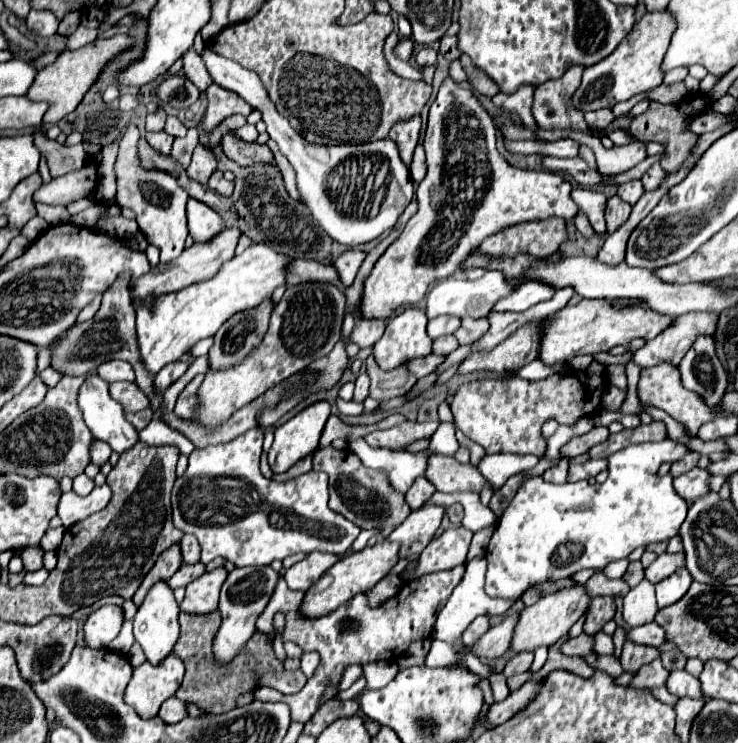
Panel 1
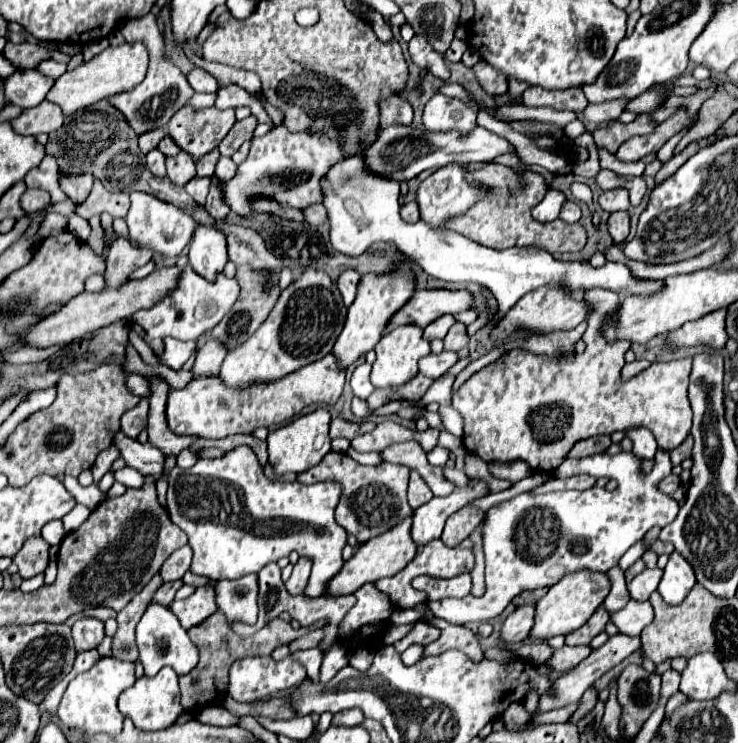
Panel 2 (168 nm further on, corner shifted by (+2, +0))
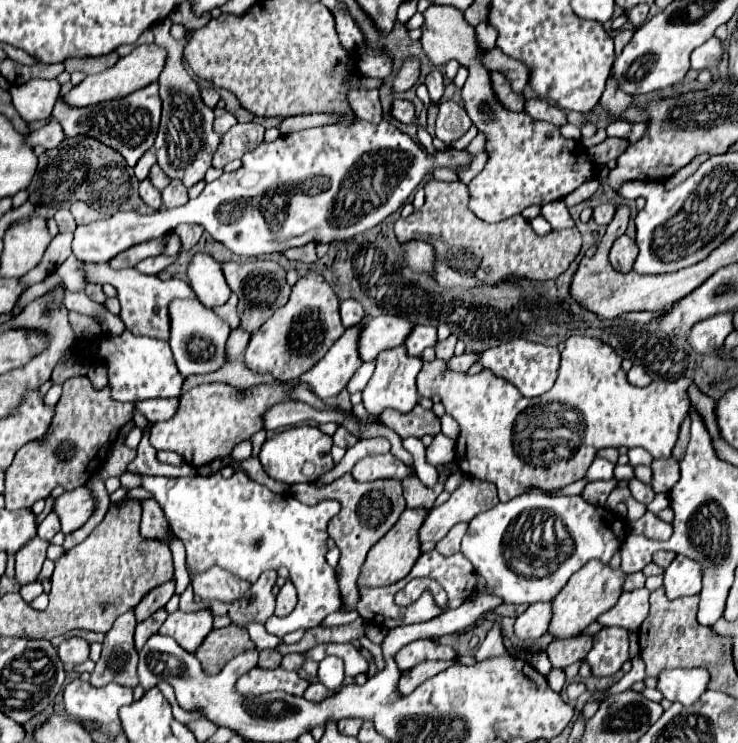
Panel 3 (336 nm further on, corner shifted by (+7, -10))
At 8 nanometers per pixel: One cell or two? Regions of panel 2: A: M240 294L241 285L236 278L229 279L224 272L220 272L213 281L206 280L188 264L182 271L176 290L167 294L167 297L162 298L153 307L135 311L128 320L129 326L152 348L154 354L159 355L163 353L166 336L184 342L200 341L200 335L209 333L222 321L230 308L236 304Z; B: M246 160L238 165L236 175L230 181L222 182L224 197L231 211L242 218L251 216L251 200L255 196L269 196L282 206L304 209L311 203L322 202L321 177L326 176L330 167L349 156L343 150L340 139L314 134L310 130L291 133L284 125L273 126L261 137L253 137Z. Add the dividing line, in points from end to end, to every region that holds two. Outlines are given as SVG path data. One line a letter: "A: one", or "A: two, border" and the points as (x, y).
A: one
B: one

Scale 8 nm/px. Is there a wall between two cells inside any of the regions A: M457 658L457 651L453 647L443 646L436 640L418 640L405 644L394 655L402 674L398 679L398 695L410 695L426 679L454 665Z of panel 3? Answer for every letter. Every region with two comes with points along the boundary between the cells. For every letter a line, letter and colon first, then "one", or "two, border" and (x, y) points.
A: two, border (454, 660), (423, 660), (402, 674)

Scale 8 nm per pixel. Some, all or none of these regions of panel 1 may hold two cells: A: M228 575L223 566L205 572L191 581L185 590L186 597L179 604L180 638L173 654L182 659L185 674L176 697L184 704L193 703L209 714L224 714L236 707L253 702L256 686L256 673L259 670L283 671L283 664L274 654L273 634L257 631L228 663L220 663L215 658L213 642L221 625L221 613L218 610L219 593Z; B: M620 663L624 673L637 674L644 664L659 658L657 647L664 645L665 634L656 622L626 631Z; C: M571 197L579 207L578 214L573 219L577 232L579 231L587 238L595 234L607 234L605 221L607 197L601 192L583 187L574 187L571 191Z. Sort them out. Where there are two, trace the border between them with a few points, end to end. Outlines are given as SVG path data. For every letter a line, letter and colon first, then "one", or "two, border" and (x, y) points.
A: two, border (217, 610), (212, 610), (205, 614), (181, 612)
B: two, border (626, 641), (629, 640), (637, 644), (656, 647)
C: two, border (579, 210), (587, 217), (595, 233)

